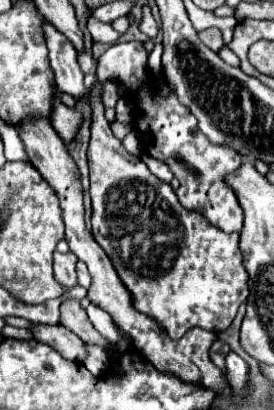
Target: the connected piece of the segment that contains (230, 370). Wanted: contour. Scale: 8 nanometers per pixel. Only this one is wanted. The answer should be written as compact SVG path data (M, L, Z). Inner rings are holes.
M229 352L227 356L227 376L229 376L229 384L233 392L243 394L247 387L247 364L245 360L235 354L235 352Z

